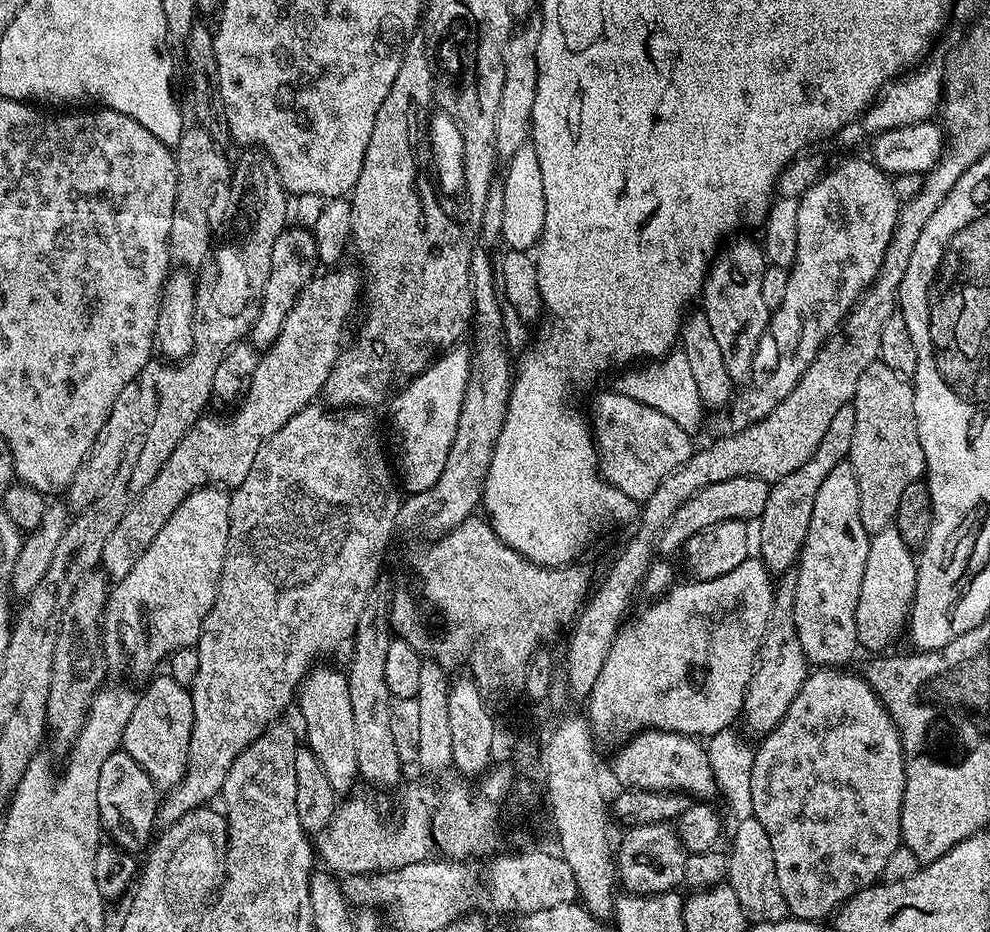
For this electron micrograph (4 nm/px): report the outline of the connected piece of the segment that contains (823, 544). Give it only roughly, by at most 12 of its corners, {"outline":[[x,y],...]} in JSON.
{"outline":[[838,462],[814,497],[794,571],[812,666],[855,652],[870,534]]}

